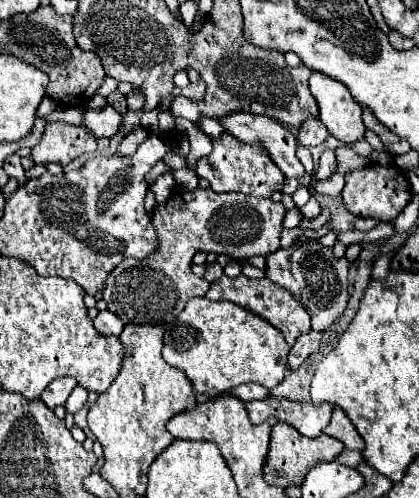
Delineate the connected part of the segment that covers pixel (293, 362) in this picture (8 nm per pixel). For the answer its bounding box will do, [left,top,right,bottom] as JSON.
[288,332,322,370]

